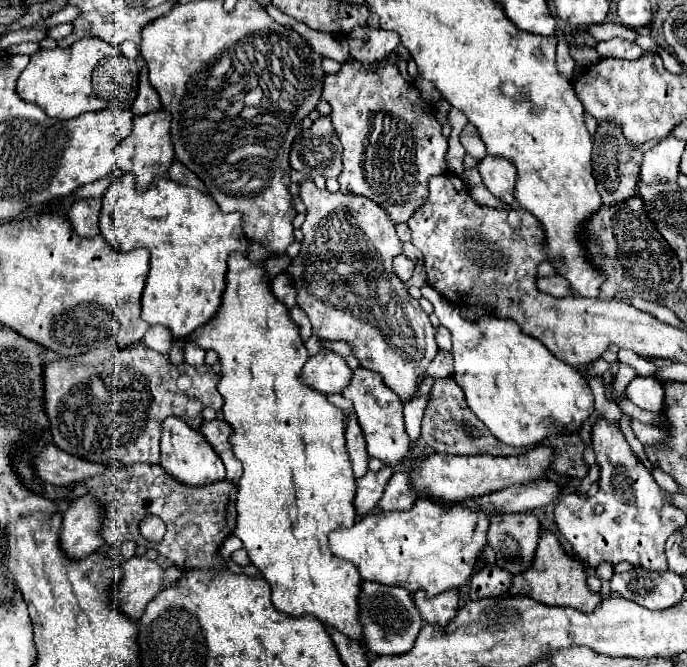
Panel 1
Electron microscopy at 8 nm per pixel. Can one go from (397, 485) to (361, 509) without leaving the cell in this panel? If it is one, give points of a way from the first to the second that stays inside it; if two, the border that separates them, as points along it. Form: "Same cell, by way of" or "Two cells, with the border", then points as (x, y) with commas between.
Two cells, with the border (375, 511), (375, 505), (380, 501), (383, 489), (388, 484), (388, 480), (392, 477), (393, 472)

